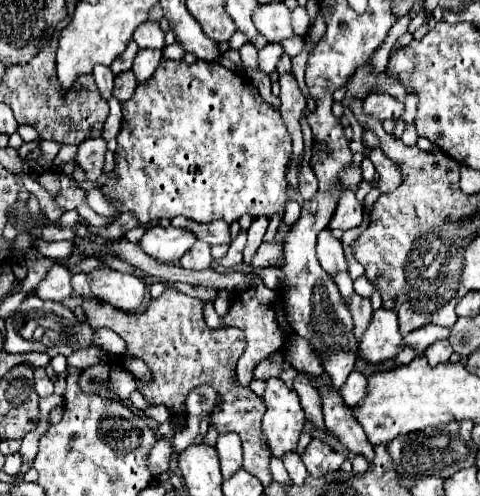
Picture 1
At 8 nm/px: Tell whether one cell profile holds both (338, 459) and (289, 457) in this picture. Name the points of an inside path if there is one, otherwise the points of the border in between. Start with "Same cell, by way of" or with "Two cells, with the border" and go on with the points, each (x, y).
Two cells, with the border (301, 456), (302, 462), (305, 464), (305, 471), (307, 471), (307, 475)

